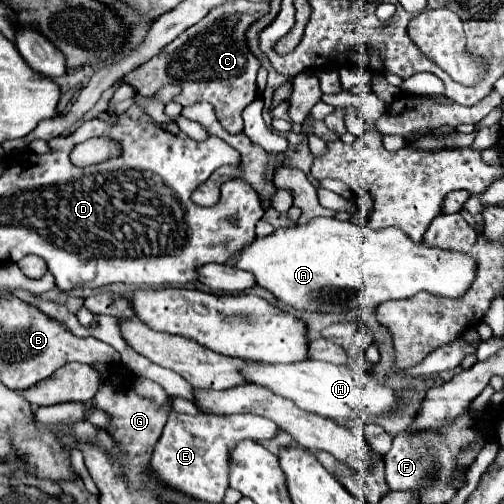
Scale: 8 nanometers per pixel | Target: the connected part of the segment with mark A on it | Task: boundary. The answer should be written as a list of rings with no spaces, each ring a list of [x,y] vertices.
[[[314,217],[308,223],[280,227],[266,237],[256,237],[236,251],[230,265],[252,273],[256,285],[268,289],[282,303],[298,311],[318,313],[376,307],[388,299],[406,299],[420,291],[458,297],[470,287],[476,271],[476,261],[470,255],[414,243],[396,227],[374,231],[336,217]]]

